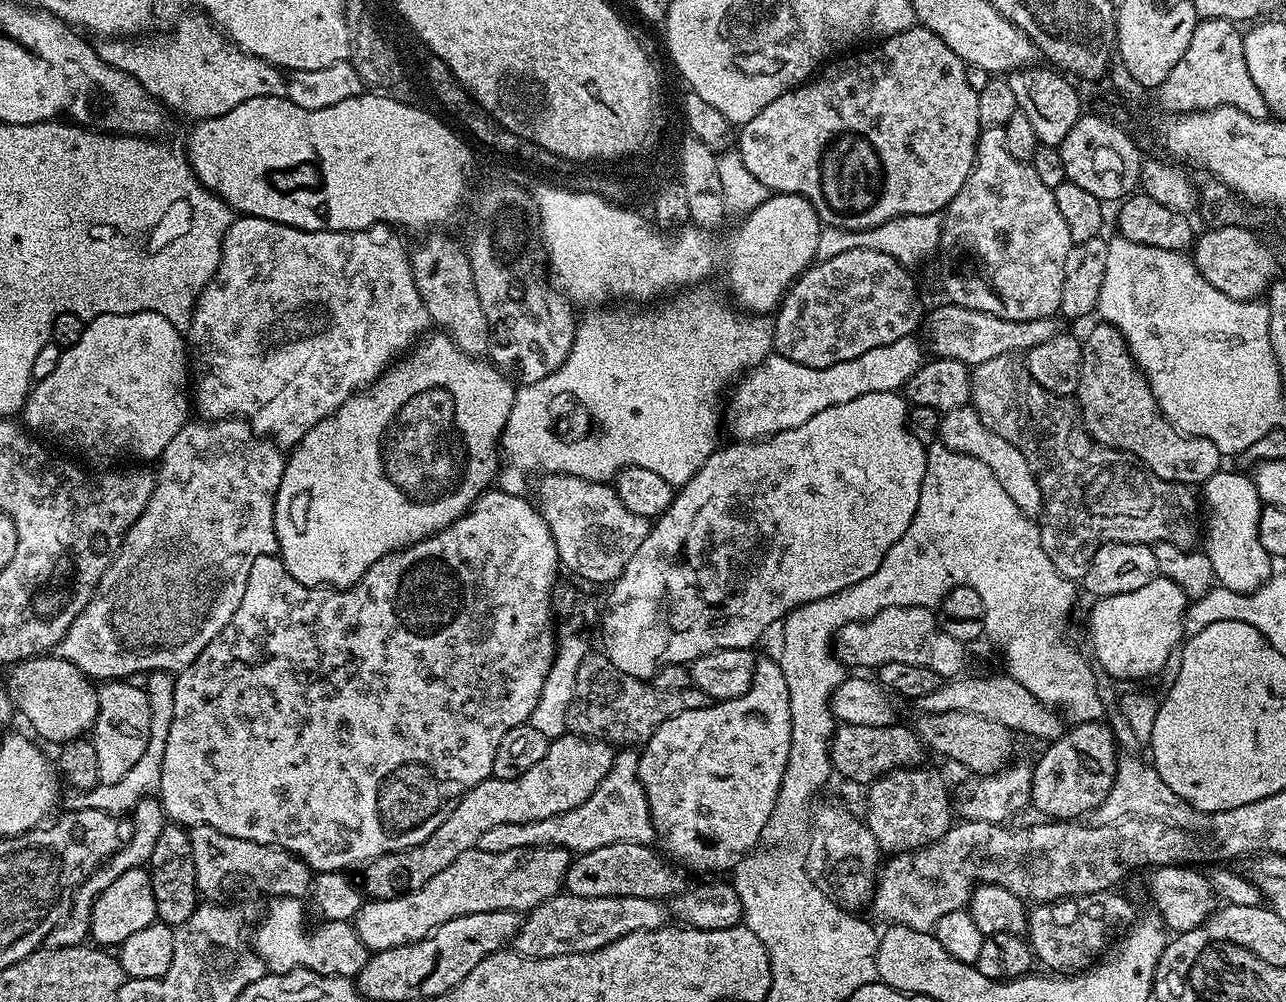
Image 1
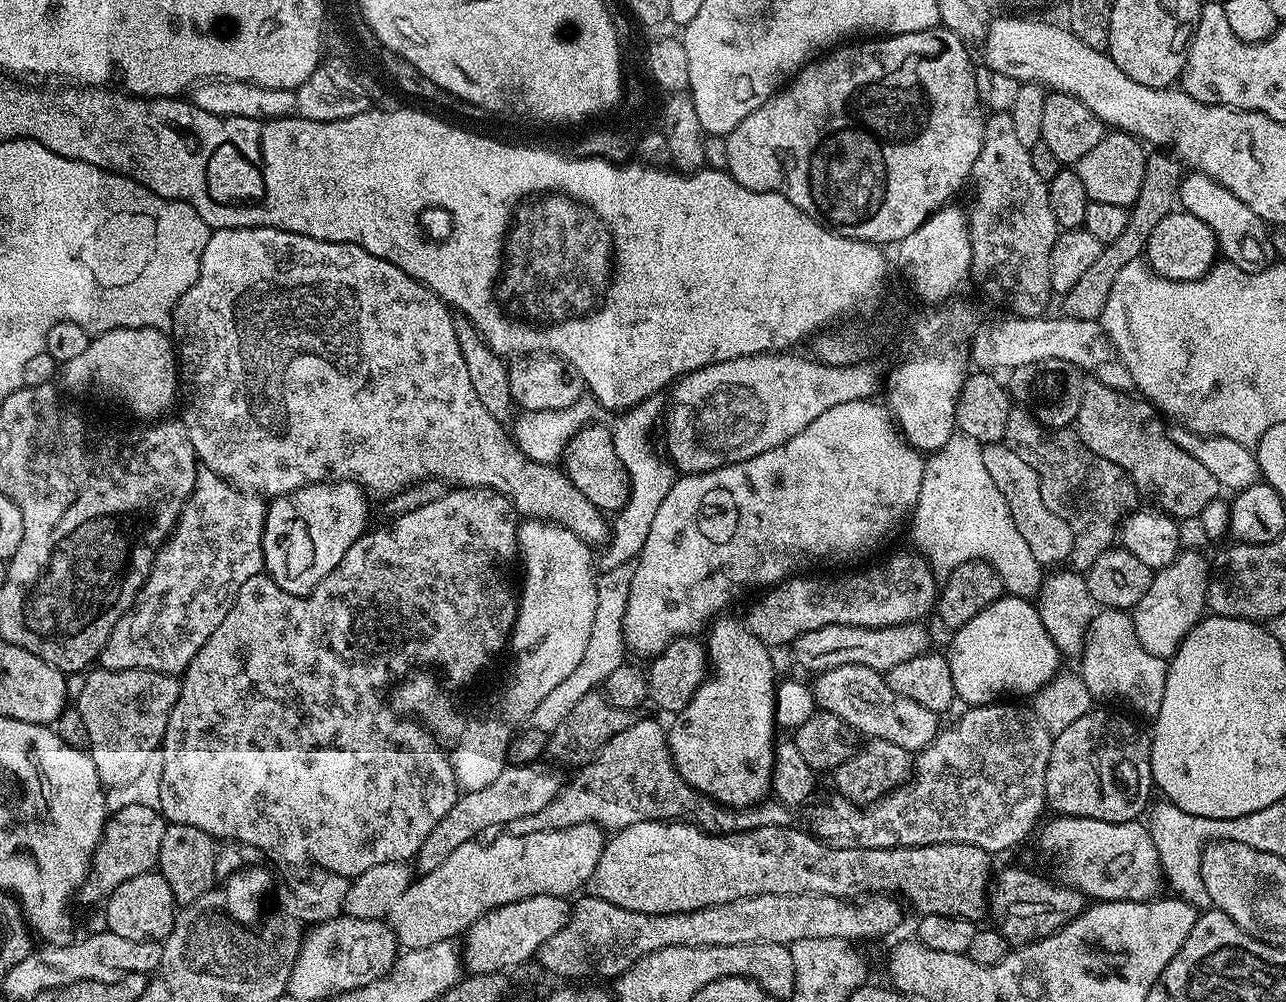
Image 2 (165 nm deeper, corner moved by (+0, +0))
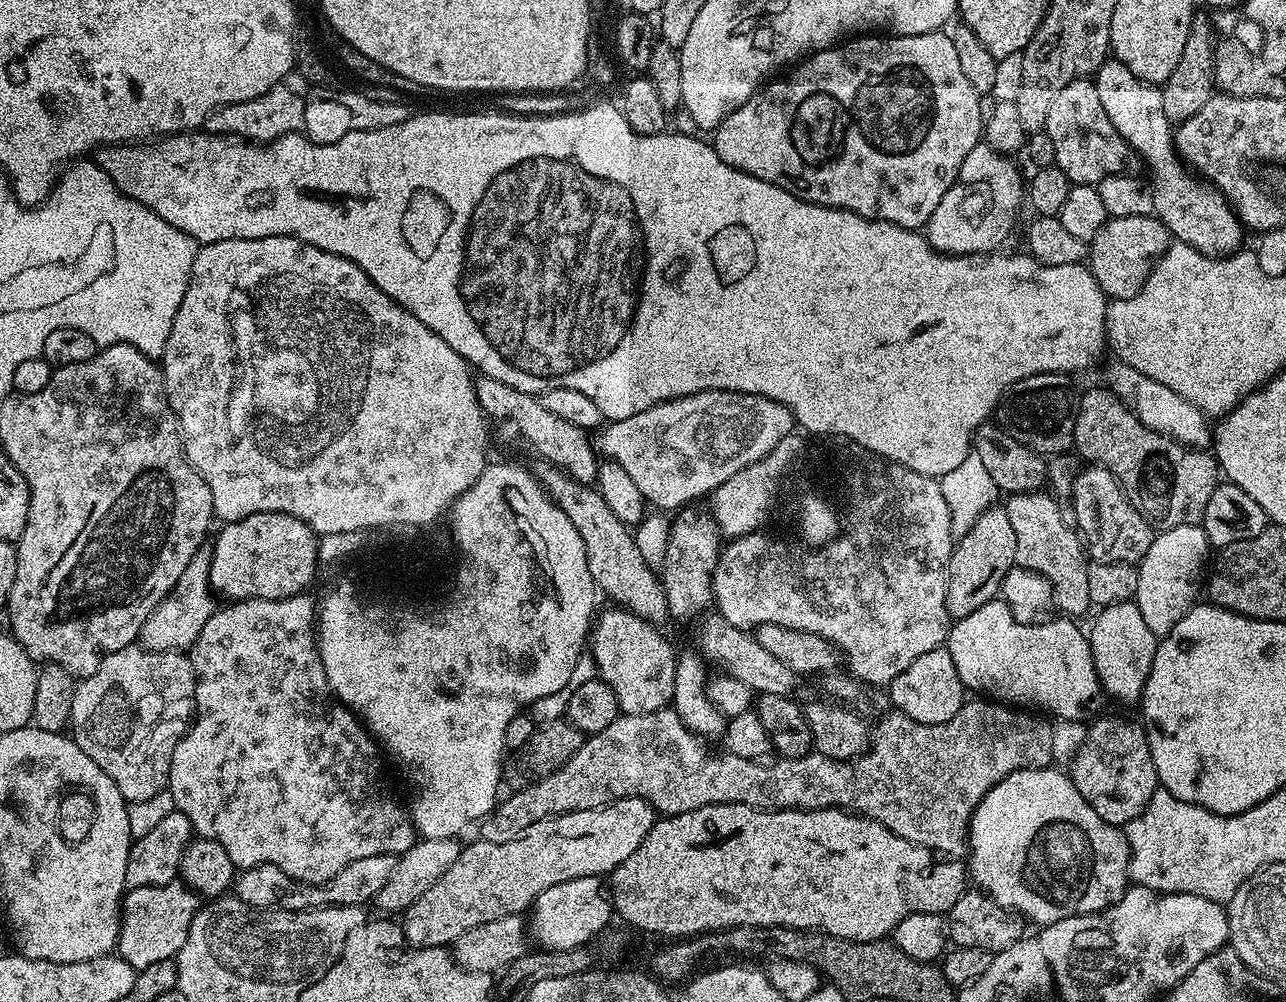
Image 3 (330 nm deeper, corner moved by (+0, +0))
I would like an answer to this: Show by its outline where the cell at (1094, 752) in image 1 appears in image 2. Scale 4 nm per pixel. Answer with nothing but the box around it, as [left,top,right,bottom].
[1044,710,1154,824]

